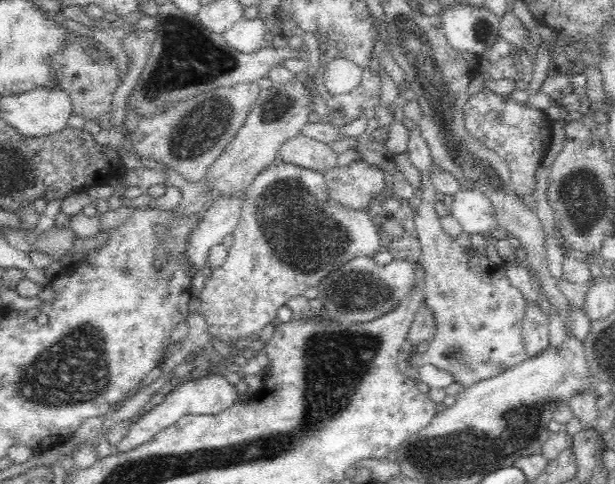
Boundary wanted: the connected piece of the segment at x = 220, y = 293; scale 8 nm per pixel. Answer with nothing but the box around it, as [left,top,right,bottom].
[197,163,387,346]

